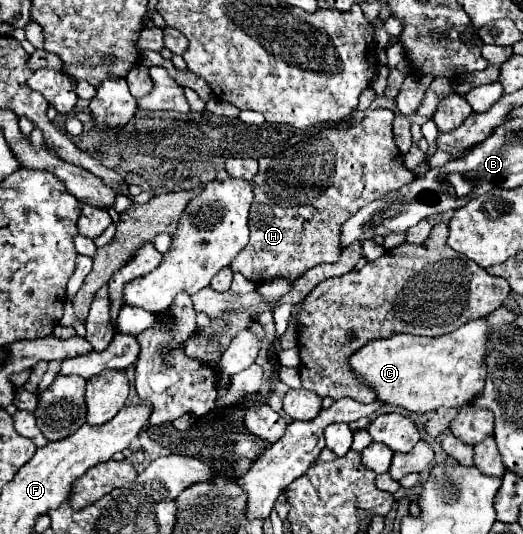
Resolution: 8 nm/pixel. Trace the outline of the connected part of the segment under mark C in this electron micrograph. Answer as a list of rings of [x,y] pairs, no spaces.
[[[486,319],[468,321],[454,333],[440,337],[420,337],[396,333],[386,339],[368,341],[352,353],[350,369],[354,375],[374,389],[378,401],[404,407],[412,413],[428,413],[438,407],[462,407],[476,397],[486,379],[482,357],[486,355]]]

